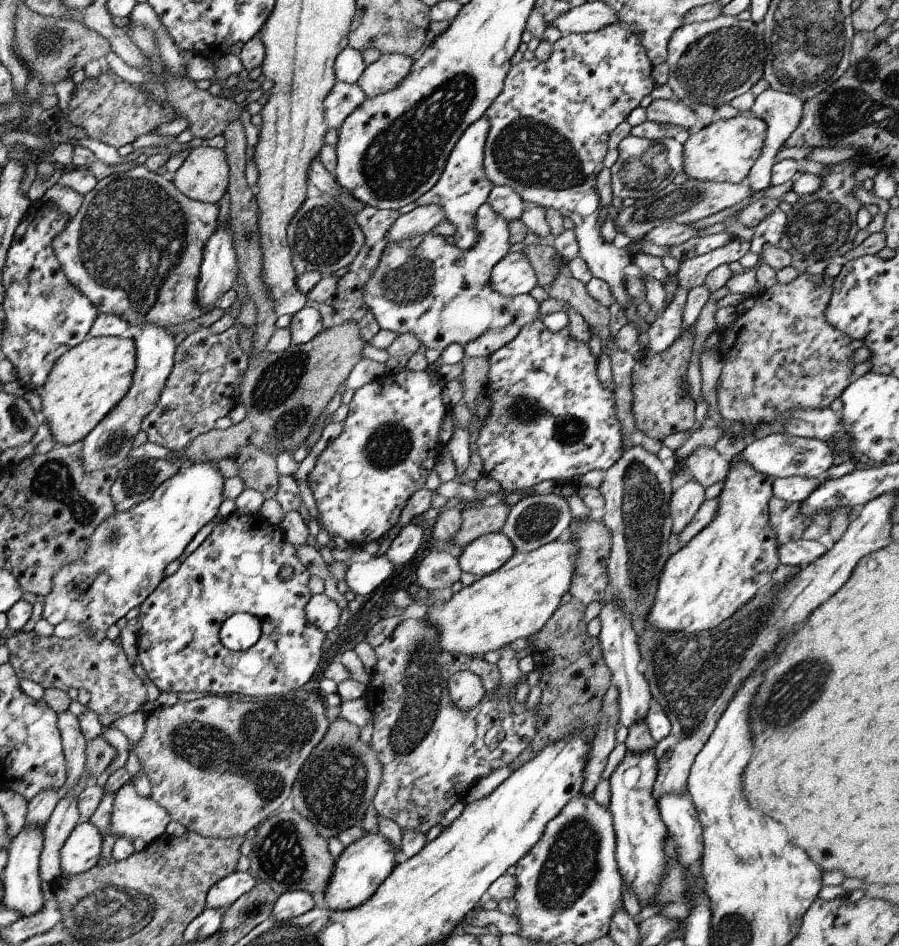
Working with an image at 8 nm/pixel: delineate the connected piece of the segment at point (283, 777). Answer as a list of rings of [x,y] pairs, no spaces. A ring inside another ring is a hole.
[[[210,695],[191,702],[178,701],[171,707],[155,708],[153,714],[145,718],[144,736],[138,744],[131,745],[130,749],[137,754],[143,771],[148,776],[151,784],[149,796],[168,811],[172,821],[180,822],[188,831],[194,831],[209,839],[244,837],[250,828],[258,827],[264,819],[274,814],[274,810],[278,810],[282,806],[282,802],[290,796],[290,788],[294,786],[294,778],[299,776],[303,764],[307,762],[316,745],[327,734],[326,730],[329,730],[326,715],[324,714],[324,704],[320,702],[320,698],[312,701],[269,698],[265,701],[240,702],[236,699],[228,700],[226,696]]]

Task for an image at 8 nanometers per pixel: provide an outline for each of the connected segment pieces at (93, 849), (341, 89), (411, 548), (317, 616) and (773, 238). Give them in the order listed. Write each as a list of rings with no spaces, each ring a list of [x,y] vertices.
[[[90,821],[78,823],[59,850],[64,876],[74,876],[97,866],[101,859],[103,837]]]
[[[336,81],[335,88],[324,102],[328,128],[339,129],[342,121],[353,113],[366,100],[364,91],[358,83]]]
[[[412,522],[406,524],[391,541],[386,553],[388,560],[391,560],[396,566],[410,562],[422,544],[422,536],[424,536],[422,526]]]
[[[325,593],[317,594],[304,607],[306,620],[324,632],[336,629],[341,617],[341,608]]]
[[[777,209],[763,218],[758,226],[754,227],[751,239],[751,251],[760,254],[768,246],[779,246],[779,242],[787,223],[786,213]]]

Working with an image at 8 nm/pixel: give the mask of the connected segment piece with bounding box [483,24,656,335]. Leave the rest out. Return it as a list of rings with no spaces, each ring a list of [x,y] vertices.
[[[620,24],[591,33],[568,33],[552,45],[552,53],[546,61],[534,57],[512,65],[504,79],[502,92],[485,112],[490,123],[483,160],[488,180],[496,186],[513,188],[528,205],[553,208],[573,220],[579,244],[578,255],[586,261],[594,277],[609,284],[615,302],[626,308],[628,323],[634,323],[640,335],[643,331],[647,332],[650,325],[646,324],[645,318],[638,318],[638,305],[630,304],[633,299],[625,289],[624,268],[633,259],[626,248],[616,248],[613,242],[608,244],[600,236],[600,227],[596,221],[602,207],[596,189],[596,177],[604,168],[610,134],[620,122],[628,118],[634,108],[640,106],[642,98],[654,90],[653,66],[639,36]]]

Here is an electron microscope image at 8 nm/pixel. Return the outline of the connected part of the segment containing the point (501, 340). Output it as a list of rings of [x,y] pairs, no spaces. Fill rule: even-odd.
[[[510,323],[506,328],[489,329],[476,340],[470,341],[463,347],[464,358],[489,357],[493,352],[502,348],[506,343],[516,338],[519,328]]]

